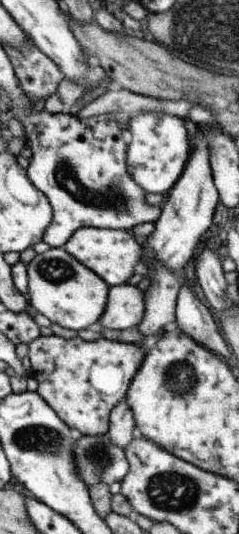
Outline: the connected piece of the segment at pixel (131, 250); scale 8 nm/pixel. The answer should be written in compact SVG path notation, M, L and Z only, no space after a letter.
M81 227L62 246L65 252L75 256L83 266L93 270L108 287L127 284L140 259L140 244L128 230L103 227Z

